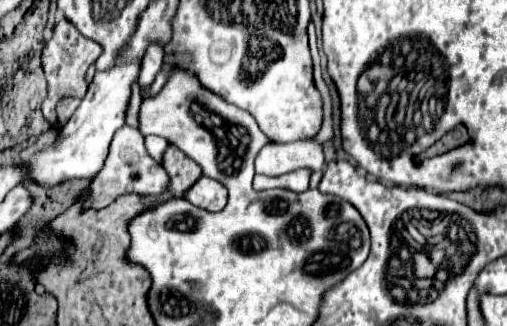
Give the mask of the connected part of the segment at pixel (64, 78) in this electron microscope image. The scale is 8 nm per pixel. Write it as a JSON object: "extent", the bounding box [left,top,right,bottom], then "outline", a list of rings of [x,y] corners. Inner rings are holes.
{"extent":[41,18,101,128],"outline":[[[61,18],[55,28],[53,28],[53,36],[45,42],[44,49],[41,55],[41,61],[45,78],[47,78],[47,98],[43,102],[43,114],[49,114],[49,122],[55,126],[55,128],[61,128],[57,124],[57,116],[53,114],[53,108],[57,106],[59,100],[63,98],[83,98],[85,96],[85,90],[87,90],[87,84],[83,82],[81,86],[81,66],[91,66],[101,54],[101,46],[85,36],[81,36],[81,32],[77,32],[77,28]]]}

